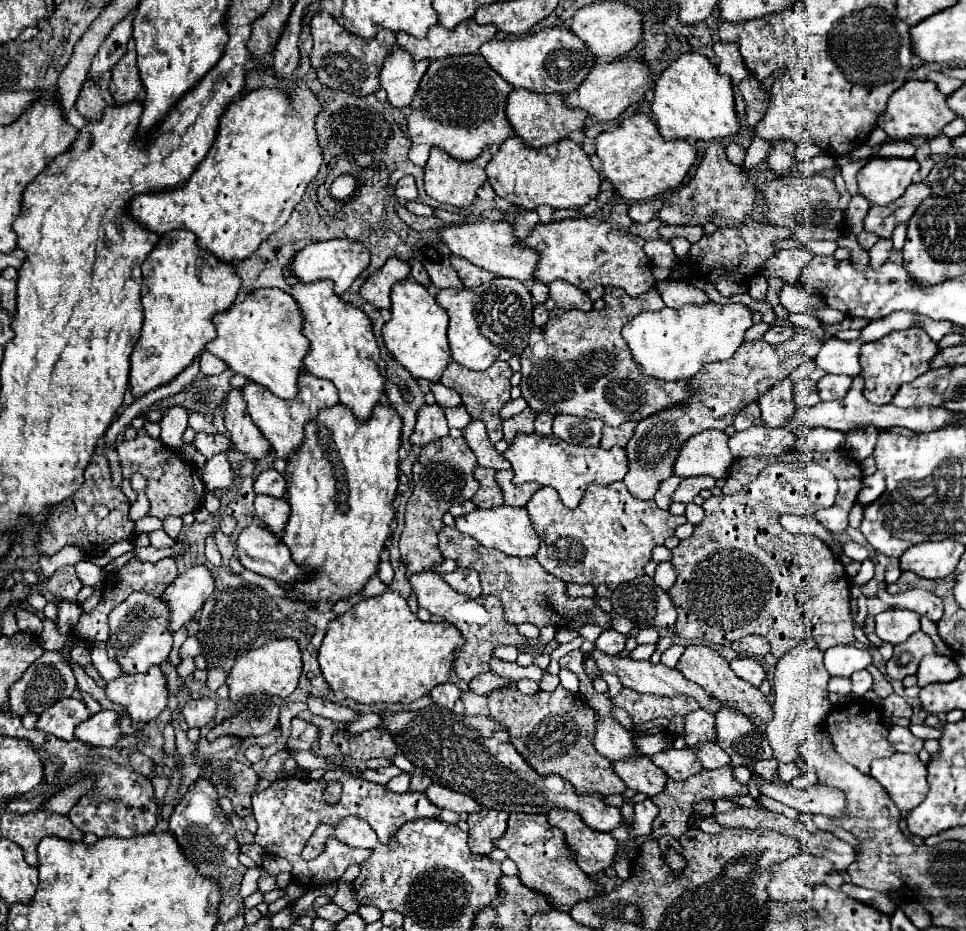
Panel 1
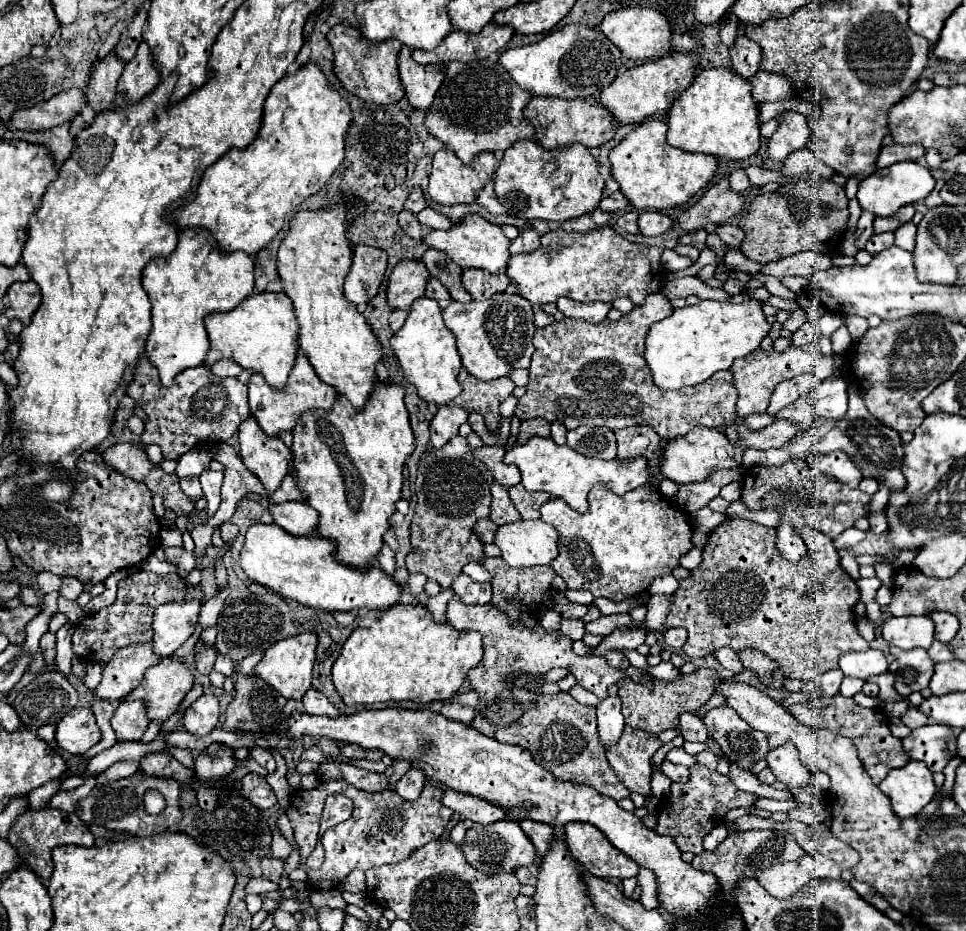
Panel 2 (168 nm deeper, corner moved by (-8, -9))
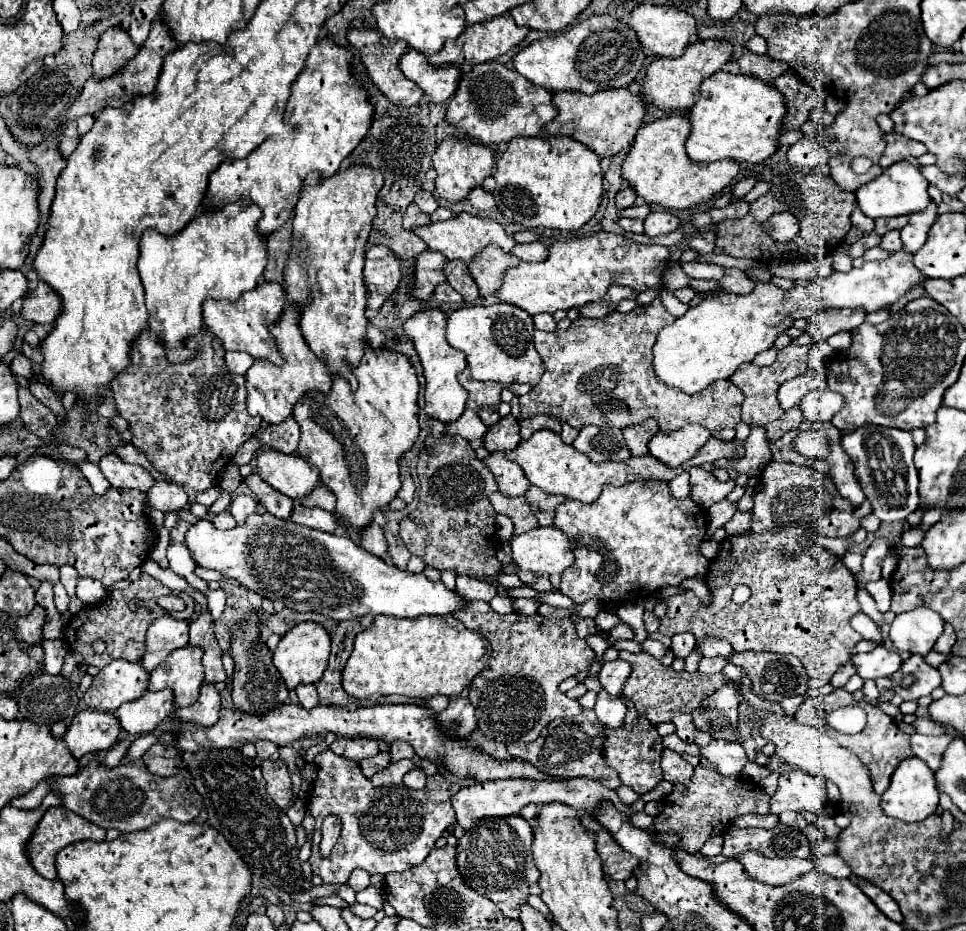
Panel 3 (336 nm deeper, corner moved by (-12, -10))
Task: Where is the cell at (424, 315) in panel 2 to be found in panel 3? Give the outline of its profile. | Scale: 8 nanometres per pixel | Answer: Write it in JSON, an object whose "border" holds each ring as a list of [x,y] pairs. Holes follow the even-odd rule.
{"border":[[[426,308],[416,312],[412,318],[404,322],[404,332],[412,340],[426,378],[426,414],[438,418],[442,422],[454,422],[462,412],[468,398],[468,392],[458,382],[458,374],[466,368],[466,356],[454,350],[446,340],[446,316],[440,308]]]}

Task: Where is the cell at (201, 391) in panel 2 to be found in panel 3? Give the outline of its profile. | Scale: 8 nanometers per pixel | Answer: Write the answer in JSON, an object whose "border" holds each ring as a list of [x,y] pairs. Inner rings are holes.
{"border":[[[150,328],[144,330],[142,336],[134,342],[134,348],[130,354],[132,366],[128,366],[124,372],[120,372],[114,378],[110,388],[114,392],[114,400],[120,416],[130,422],[130,430],[134,432],[132,442],[148,454],[156,470],[172,476],[172,478],[166,478],[166,482],[182,484],[186,488],[190,504],[194,504],[198,492],[218,486],[218,480],[216,480],[218,472],[230,462],[236,450],[248,438],[252,438],[252,434],[256,434],[262,418],[248,414],[244,376],[228,372],[228,368],[224,366],[224,348],[208,330],[204,330],[196,338],[190,338],[188,348],[198,350],[194,360],[182,362],[182,364],[170,364],[166,360],[164,348],[160,346],[156,334]]]}

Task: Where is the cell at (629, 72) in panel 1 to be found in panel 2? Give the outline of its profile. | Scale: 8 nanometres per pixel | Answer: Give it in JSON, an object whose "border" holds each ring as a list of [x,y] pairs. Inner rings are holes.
{"border":[[[672,51],[670,55],[644,63],[644,65],[636,65],[632,69],[628,69],[626,73],[618,75],[612,85],[602,89],[600,95],[600,103],[604,103],[604,107],[608,107],[614,115],[614,119],[622,125],[628,123],[642,123],[646,117],[658,115],[658,113],[666,113],[676,97],[680,93],[684,93],[684,89],[688,89],[688,85],[692,85],[696,69],[698,69],[698,61],[700,57],[696,57],[696,53],[676,53]]]}

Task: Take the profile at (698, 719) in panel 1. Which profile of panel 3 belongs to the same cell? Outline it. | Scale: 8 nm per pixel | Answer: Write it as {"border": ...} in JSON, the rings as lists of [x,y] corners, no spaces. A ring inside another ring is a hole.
{"border":[[[676,714],[676,718],[672,718],[672,722],[676,724],[676,734],[684,740],[684,742],[694,742],[694,736],[696,736],[696,726],[692,722],[692,716],[690,714]]]}

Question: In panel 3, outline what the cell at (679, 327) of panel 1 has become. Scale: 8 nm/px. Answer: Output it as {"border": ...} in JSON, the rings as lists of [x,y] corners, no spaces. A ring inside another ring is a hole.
{"border":[[[900,250],[882,262],[864,262],[862,268],[852,268],[848,274],[832,272],[826,278],[814,278],[810,280],[808,286],[794,286],[792,290],[780,290],[774,284],[756,282],[756,288],[746,296],[720,294],[716,298],[704,298],[698,306],[690,308],[684,316],[676,318],[674,324],[664,326],[660,330],[654,344],[652,362],[656,378],[666,386],[674,386],[686,394],[696,394],[716,380],[730,378],[740,364],[752,362],[758,352],[768,350],[774,344],[776,336],[780,332],[786,332],[796,318],[810,318],[812,314],[816,314],[816,310],[822,308],[862,308],[870,314],[896,304],[902,296],[906,296],[912,290],[912,286],[916,284],[924,286],[924,282],[926,276],[922,276],[920,270],[916,270],[916,266],[912,264],[912,254]]]}

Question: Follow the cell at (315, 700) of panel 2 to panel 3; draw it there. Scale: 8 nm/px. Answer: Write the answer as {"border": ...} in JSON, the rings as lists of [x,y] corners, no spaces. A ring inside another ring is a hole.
{"border":[[[314,684],[298,686],[298,688],[296,688],[296,694],[298,694],[300,704],[304,704],[304,708],[306,708],[306,710],[316,708],[316,706],[320,704],[320,696],[318,696],[318,692],[316,692],[316,686],[314,686]]]}

